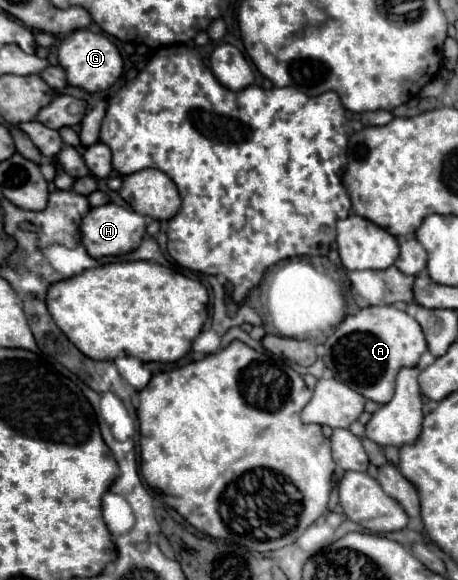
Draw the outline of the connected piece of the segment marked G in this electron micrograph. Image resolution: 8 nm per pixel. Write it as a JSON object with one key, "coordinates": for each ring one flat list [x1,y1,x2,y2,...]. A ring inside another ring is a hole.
{"coordinates":[[80,29,70,33,58,47,58,63,66,71,68,83,84,89,86,93,106,91,122,73,122,57,116,45,102,33,92,33,90,29]]}

